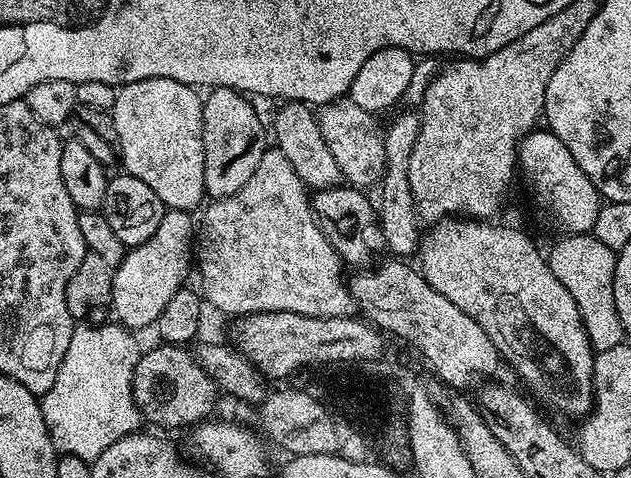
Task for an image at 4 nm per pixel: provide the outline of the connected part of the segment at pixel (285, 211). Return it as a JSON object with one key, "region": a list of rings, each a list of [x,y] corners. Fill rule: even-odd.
{"region":[[[269,148],[261,156],[261,164],[257,164],[257,172],[253,172],[253,176],[249,176],[249,181],[245,183],[245,188],[241,188],[241,192],[233,192],[233,196],[217,198],[210,203],[211,207],[204,212],[203,219],[199,218],[197,222],[197,270],[199,266],[199,282],[203,285],[201,294],[210,309],[212,306],[213,309],[220,310],[223,314],[231,314],[230,316],[260,314],[261,312],[297,312],[301,316],[317,316],[318,318],[328,318],[329,316],[350,318],[356,313],[357,307],[355,301],[351,299],[351,287],[345,281],[345,274],[343,278],[345,263],[333,248],[333,244],[329,244],[325,232],[321,232],[321,228],[315,222],[311,200],[312,195],[309,193],[309,188],[303,183],[301,176],[297,176],[297,172],[293,172],[293,164],[289,164],[289,160],[285,160],[285,156],[279,149]]]}

